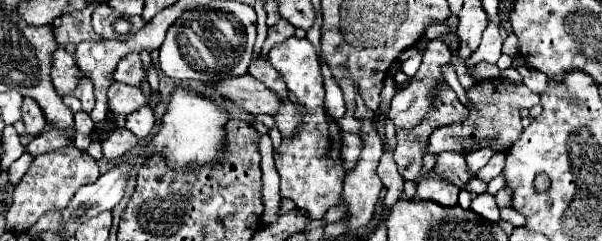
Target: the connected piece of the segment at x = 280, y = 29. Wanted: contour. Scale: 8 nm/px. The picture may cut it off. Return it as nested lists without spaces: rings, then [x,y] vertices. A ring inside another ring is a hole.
[[[280,20],[276,26],[268,28],[268,38],[263,44],[261,54],[267,56],[270,49],[276,44],[282,44],[282,42],[286,42],[292,36],[294,36],[294,26],[290,22],[286,22],[286,20]]]

